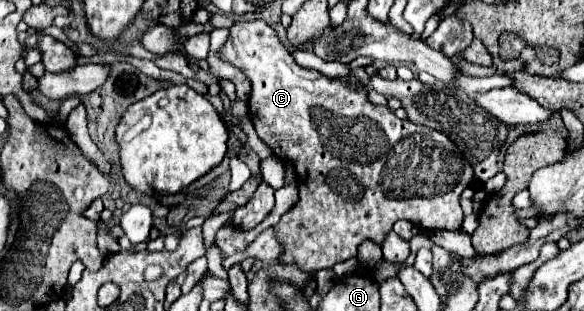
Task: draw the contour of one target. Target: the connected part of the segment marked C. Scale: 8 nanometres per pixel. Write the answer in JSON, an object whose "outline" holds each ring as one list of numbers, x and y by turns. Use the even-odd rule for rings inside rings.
{"outline":[[265,21,235,23,229,39,219,49,219,57,241,69,251,81,249,117,259,139,297,169,299,201,273,227,277,241,283,245,279,263,295,263,305,273,329,269,335,263,357,257,357,247,367,239,381,245,399,219,407,219,429,231,461,229,463,211,459,195,469,187,473,167,445,133,427,125,401,121,385,105,371,103,365,89,357,89,357,85,341,81,341,77,329,79,319,71,297,65,281,45,275,29]]}

